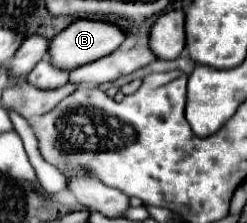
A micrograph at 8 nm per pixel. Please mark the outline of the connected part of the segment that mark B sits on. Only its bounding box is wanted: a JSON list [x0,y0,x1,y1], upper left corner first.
[49,20,125,70]

